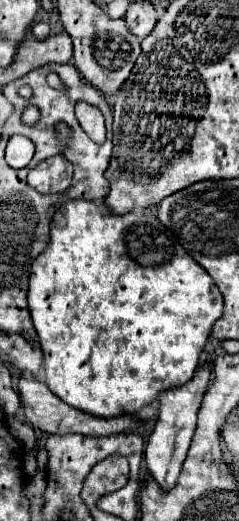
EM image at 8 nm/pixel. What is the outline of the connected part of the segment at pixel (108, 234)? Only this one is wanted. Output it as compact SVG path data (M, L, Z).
M69 201L53 215L51 241L49 241L47 249L31 265L27 301L29 301L29 313L33 319L33 327L39 335L41 349L45 355L47 387L59 399L67 401L67 405L83 409L83 411L87 411L91 415L99 415L99 417L119 417L119 415L137 413L145 405L153 403L161 393L165 393L173 387L185 385L197 369L201 351L211 335L213 323L223 315L223 295L211 281L211 275L185 253L185 249L179 245L179 241L167 231L167 227L155 215L141 213L141 219L139 219L139 213L135 213L135 211L127 213L127 215L111 215L99 203L91 203L91 201Z

